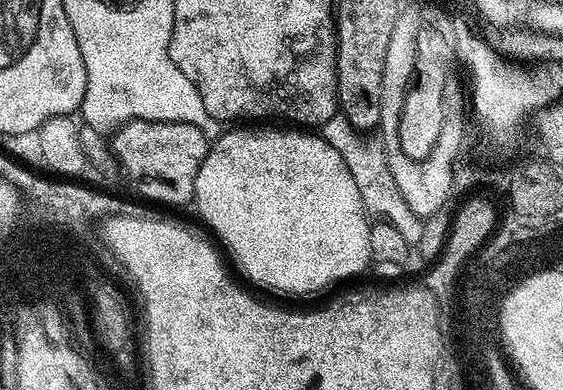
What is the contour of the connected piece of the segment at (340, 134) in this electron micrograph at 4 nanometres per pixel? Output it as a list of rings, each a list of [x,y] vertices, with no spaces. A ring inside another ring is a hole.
[[[336,114],[328,122],[322,124],[320,135],[344,158],[349,173],[355,179],[356,188],[360,192],[361,202],[366,208],[367,215],[394,224],[404,239],[411,246],[416,246],[422,238],[425,221],[421,216],[412,217],[412,210],[409,209],[408,202],[401,197],[400,190],[396,187],[396,180],[392,177],[392,172],[388,166],[385,145],[376,138],[364,140],[361,137],[363,135],[352,127],[345,116],[341,114]]]

